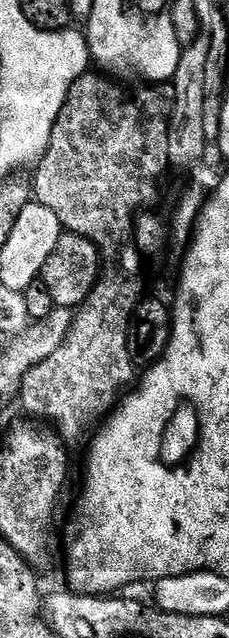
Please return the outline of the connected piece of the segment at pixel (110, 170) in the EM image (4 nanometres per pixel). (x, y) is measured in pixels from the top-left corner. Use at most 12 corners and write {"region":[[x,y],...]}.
{"region":[[85,72],[34,200],[96,242],[164,164],[167,83]]}

